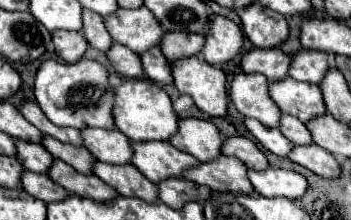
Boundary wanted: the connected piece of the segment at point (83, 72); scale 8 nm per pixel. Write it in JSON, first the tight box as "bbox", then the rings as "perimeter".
{"bbox":[34,60,116,130],"perimeter":[[[44,60],[36,74],[34,96],[42,112],[56,126],[72,126],[78,130],[84,130],[90,126],[116,130],[114,118],[112,118],[114,88],[110,84],[108,70],[100,62],[80,60],[76,64],[66,64],[58,60]]]}

